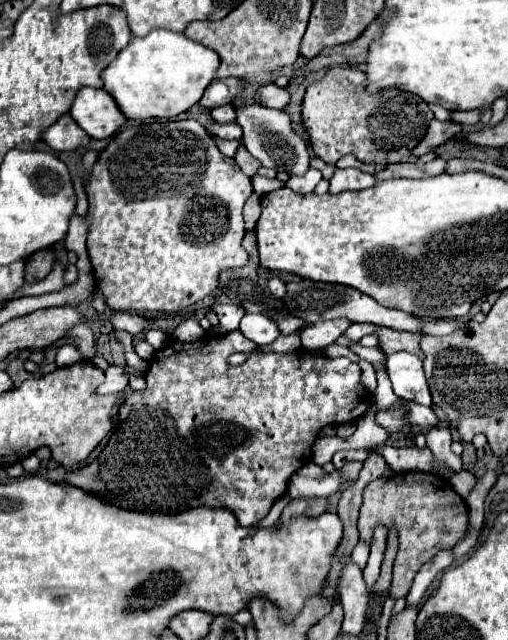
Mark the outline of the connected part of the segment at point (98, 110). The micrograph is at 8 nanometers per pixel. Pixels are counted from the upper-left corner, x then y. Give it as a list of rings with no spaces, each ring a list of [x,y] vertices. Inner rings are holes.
[[[83,87],[71,107],[71,117],[93,139],[107,139],[127,123],[115,99],[105,89]]]

